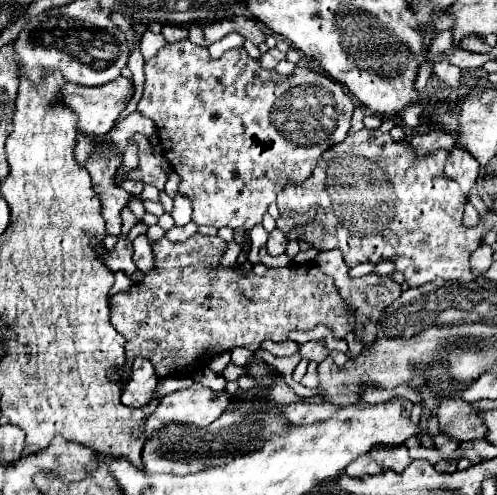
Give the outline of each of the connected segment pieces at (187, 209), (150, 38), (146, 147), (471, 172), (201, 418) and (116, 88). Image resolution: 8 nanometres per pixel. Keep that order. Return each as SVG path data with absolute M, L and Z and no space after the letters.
M178 192L174 196L174 210L172 212L182 212L182 224L186 224L190 220L190 214L192 214L190 200L186 200L186 196L180 196L180 192Z
M144 32L142 42L140 42L140 50L144 54L144 60L150 60L162 46L166 46L166 40L162 34L154 34L154 32Z
M144 134L134 136L138 146L140 146L140 166L128 174L132 180L142 180L144 184L152 184L158 190L164 188L166 184L166 172L162 168L162 158L156 156L150 148L150 140Z
M456 146L448 152L448 162L444 172L452 180L456 180L464 192L468 192L476 184L480 164L468 150L464 150L462 146Z
M192 384L186 390L164 396L158 408L146 416L144 428L140 430L154 434L168 424L194 424L206 428L224 412L228 400L228 392L214 392L204 388L202 384Z
M122 76L114 82L108 82L108 84L96 86L96 88L88 88L88 86L80 86L80 84L64 84L56 98L58 98L58 102L68 106L78 116L76 126L78 126L80 132L90 132L90 136L102 136L102 134L108 134L114 128L114 122L116 122L118 114L130 102L132 86Z

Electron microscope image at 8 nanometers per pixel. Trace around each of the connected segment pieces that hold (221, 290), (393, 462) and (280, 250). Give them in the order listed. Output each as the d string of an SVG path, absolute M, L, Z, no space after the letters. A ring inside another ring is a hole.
M198 232L184 242L170 242L168 238L162 238L152 244L152 272L148 272L142 282L134 284L130 290L110 298L110 322L116 332L126 338L126 362L122 368L114 366L108 370L110 382L120 382L124 390L124 384L130 380L132 362L136 356L150 360L158 378L166 378L170 374L192 376L200 366L208 366L210 360L220 352L240 346L256 352L264 340L284 342L288 338L288 332L292 330L312 330L316 324L326 324L334 330L336 338L344 338L348 332L354 330L354 316L350 306L344 302L338 288L334 286L334 278L326 276L318 266L290 264L286 268L270 268L264 276L256 276L252 272L244 274L240 264L234 264L230 268L220 266L226 250L228 244L222 238L202 236ZM216 268L218 276L212 276Z
M406 446L402 448L390 448L390 452L370 452L370 458L382 468L382 470L390 470L390 472L402 472L404 468L408 468L412 464L412 458L406 450Z
M274 228L274 230L270 232L270 236L268 236L268 242L266 242L268 254L270 254L270 256L280 256L280 254L284 254L286 244L288 244L288 236L286 236L282 230Z

